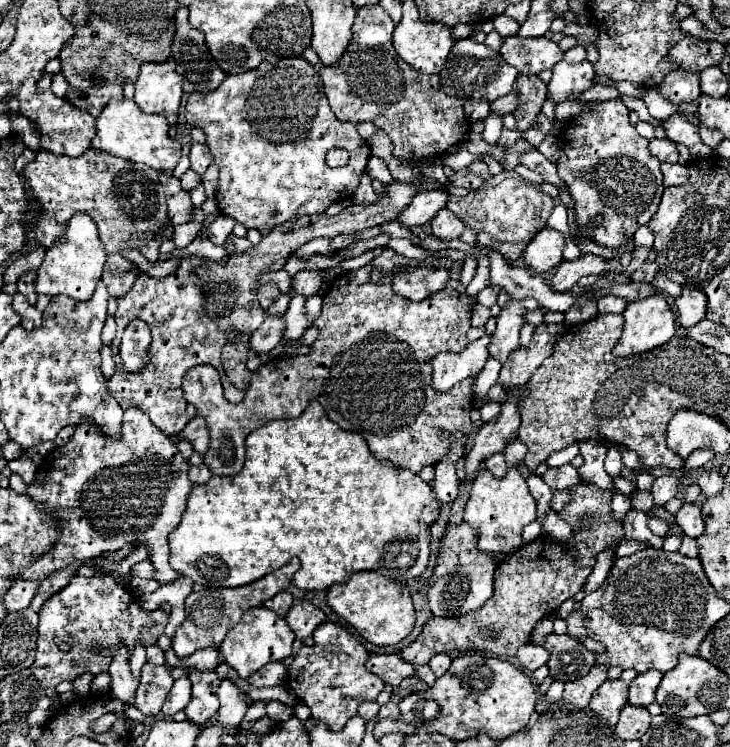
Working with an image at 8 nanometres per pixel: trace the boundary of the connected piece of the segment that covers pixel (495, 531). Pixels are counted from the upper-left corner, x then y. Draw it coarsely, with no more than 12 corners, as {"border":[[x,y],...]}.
{"border":[[488,468],[472,482],[464,522],[478,548],[516,552],[536,520],[524,476]]}

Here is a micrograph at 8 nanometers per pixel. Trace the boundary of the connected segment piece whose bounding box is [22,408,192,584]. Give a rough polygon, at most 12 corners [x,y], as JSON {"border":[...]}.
{"border":[[138,408],[122,438],[82,420],[28,494],[62,518],[22,572],[148,546],[180,574],[168,534],[192,484],[176,444]]}

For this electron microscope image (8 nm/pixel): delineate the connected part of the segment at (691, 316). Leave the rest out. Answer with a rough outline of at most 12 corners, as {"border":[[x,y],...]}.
{"border":[[686,286],[676,298],[678,320],[692,328],[706,316],[702,290]]}

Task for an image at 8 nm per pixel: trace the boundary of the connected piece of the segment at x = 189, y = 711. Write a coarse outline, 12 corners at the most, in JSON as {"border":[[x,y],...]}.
{"border":[[214,670],[188,672],[192,700],[184,708],[198,726],[220,708]]}

